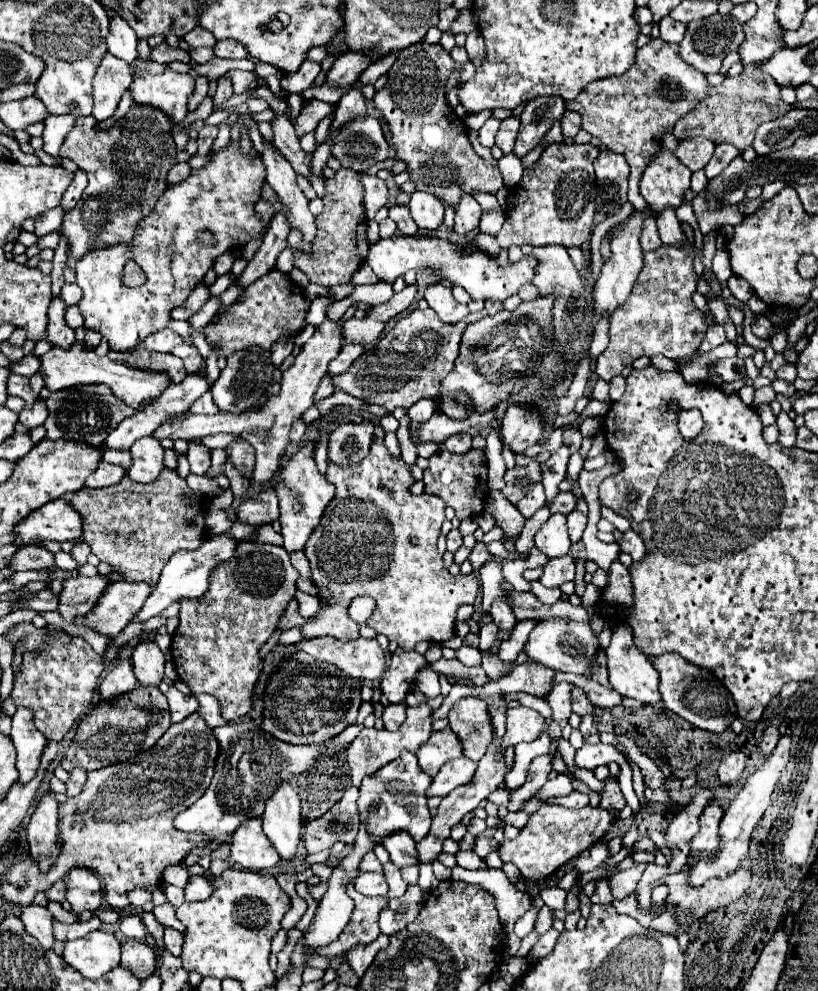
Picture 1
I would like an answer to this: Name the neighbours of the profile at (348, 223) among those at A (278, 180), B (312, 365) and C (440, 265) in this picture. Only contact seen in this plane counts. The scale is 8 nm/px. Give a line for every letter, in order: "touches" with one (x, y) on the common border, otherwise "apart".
A: touches (312, 239)
B: apart
C: touches (367, 253)

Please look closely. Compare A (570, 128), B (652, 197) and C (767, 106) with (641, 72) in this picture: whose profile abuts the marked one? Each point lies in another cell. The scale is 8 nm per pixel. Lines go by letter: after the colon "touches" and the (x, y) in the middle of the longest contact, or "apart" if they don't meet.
A: touches (578, 114)
B: touches (639, 184)
C: touches (692, 109)

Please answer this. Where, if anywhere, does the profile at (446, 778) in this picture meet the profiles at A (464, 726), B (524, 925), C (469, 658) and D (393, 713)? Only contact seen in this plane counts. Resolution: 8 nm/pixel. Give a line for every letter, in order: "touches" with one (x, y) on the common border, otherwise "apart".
A: touches (470, 759)
B: apart
C: apart
D: apart

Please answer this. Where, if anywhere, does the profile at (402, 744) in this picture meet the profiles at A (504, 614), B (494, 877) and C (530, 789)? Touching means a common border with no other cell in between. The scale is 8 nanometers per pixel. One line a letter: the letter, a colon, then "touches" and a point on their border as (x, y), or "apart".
A: apart
B: apart
C: apart

